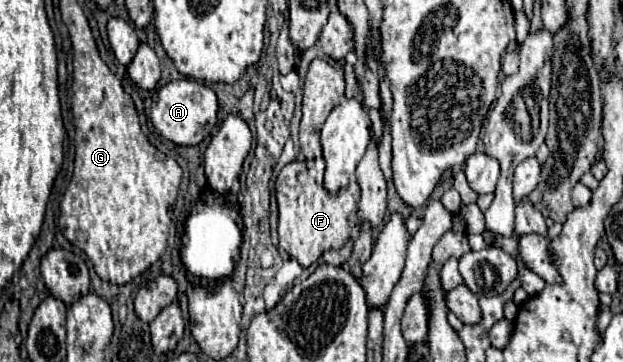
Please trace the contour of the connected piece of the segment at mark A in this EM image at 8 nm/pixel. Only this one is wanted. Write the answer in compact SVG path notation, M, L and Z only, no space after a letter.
M193 79L169 81L157 91L157 99L151 107L151 121L165 139L187 147L199 145L217 123L217 95L211 87Z

